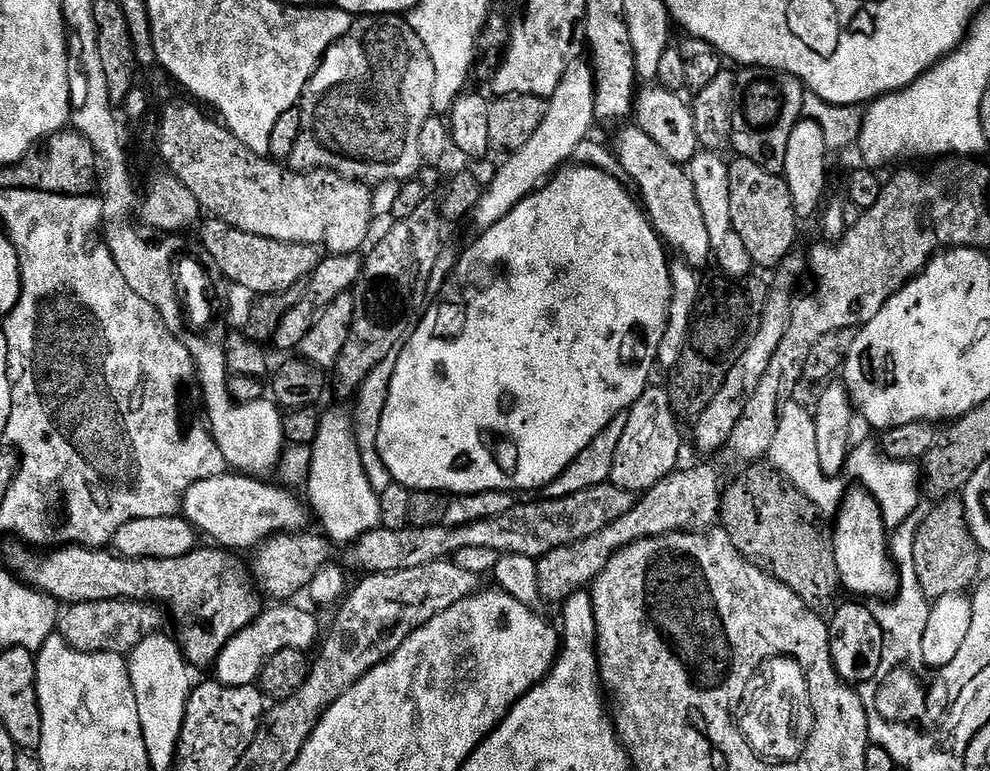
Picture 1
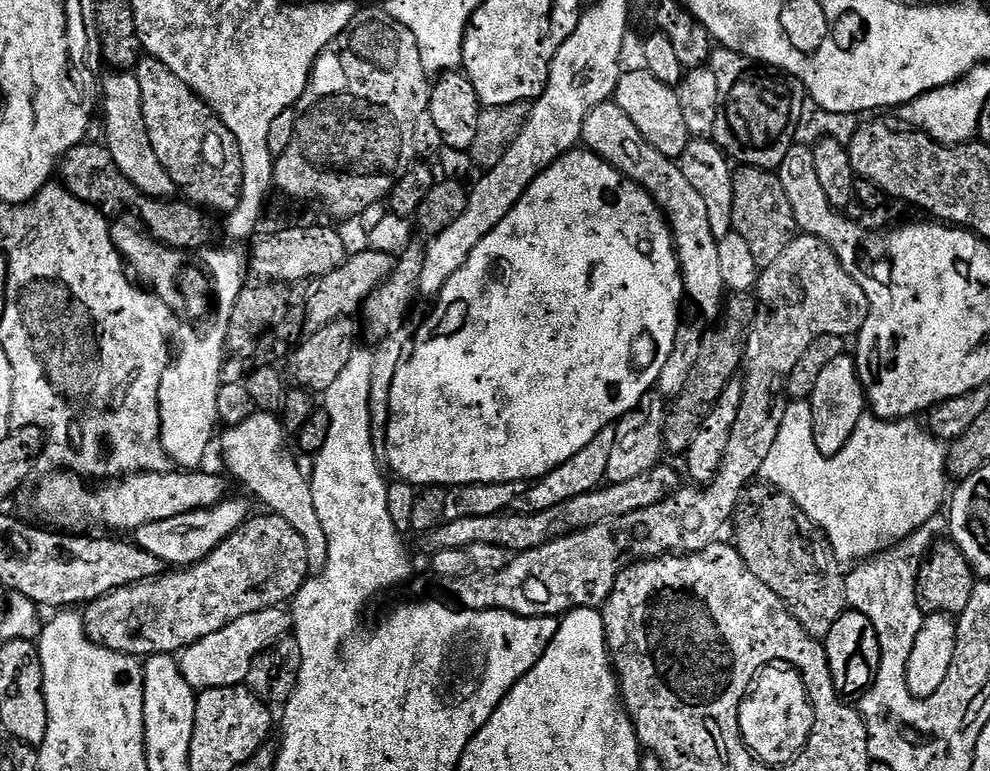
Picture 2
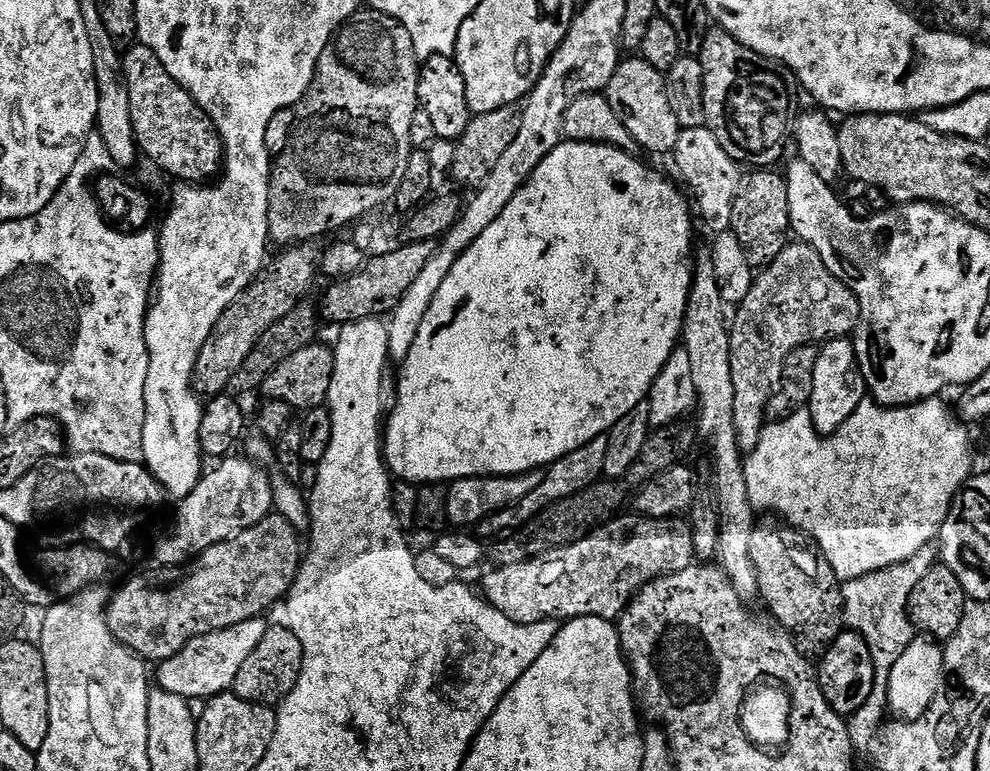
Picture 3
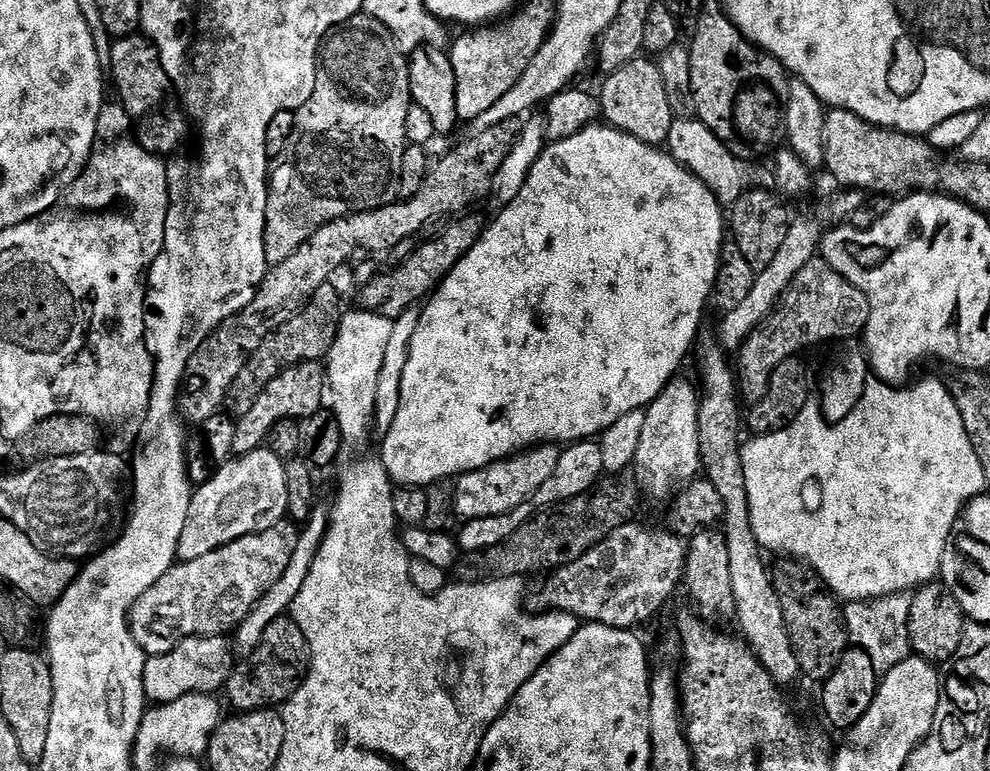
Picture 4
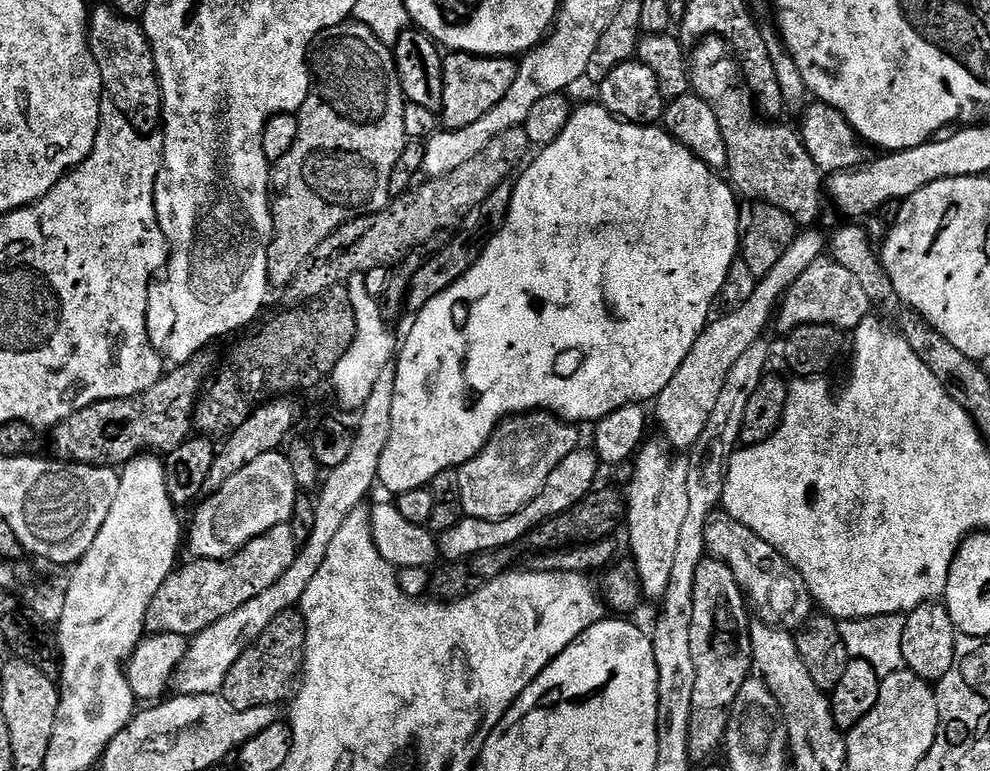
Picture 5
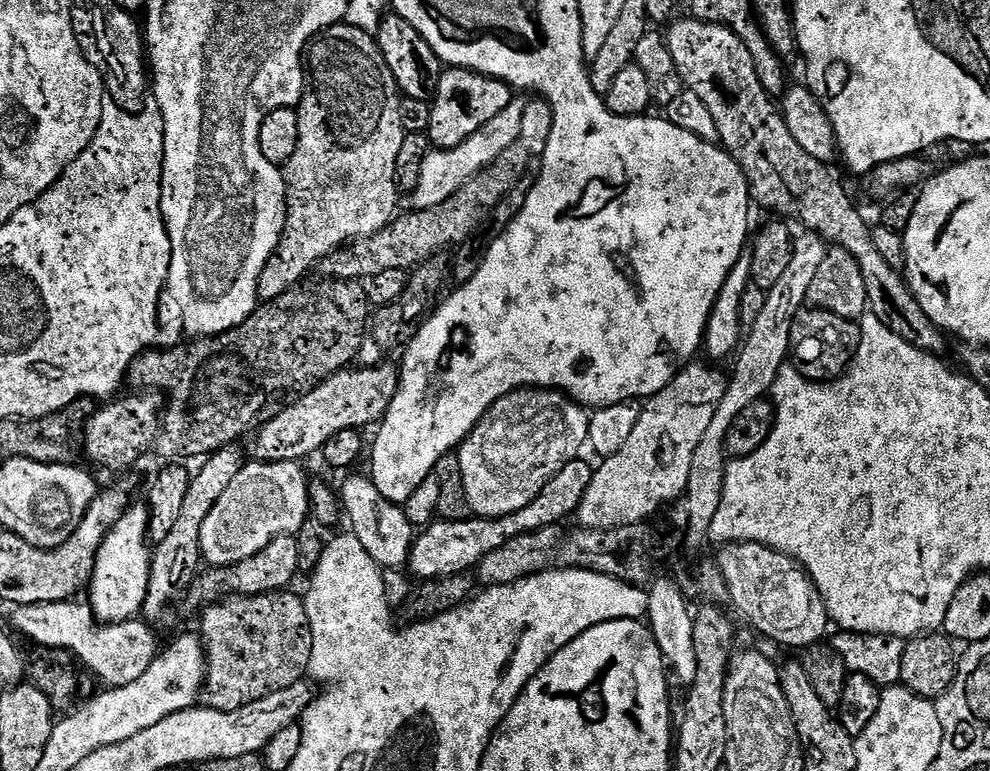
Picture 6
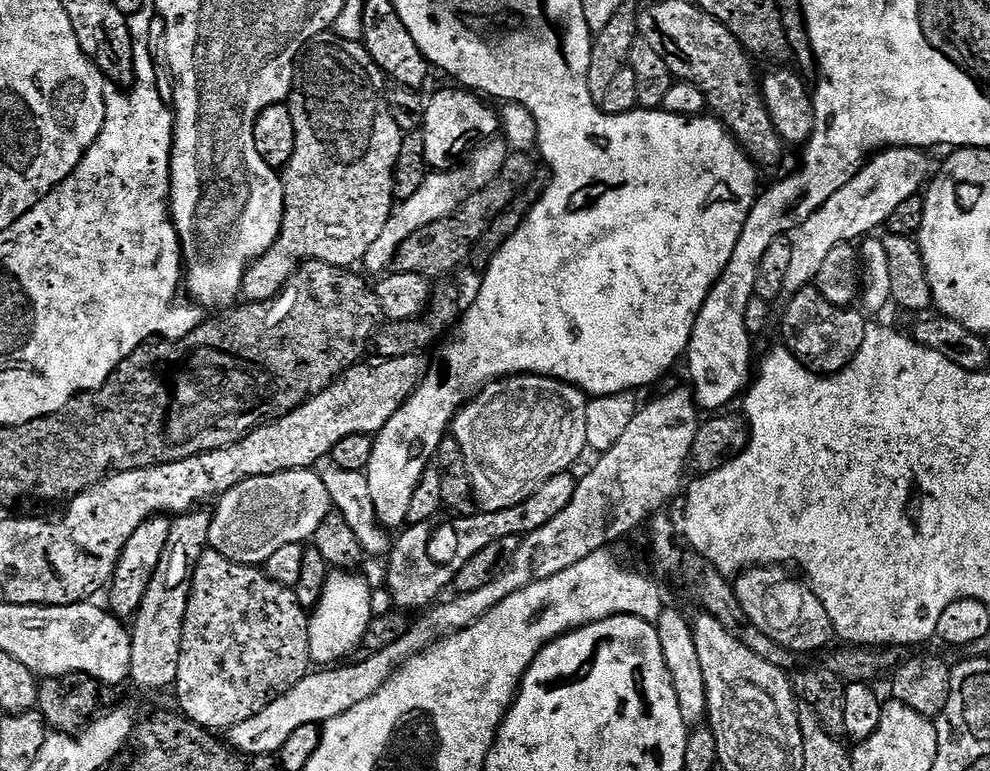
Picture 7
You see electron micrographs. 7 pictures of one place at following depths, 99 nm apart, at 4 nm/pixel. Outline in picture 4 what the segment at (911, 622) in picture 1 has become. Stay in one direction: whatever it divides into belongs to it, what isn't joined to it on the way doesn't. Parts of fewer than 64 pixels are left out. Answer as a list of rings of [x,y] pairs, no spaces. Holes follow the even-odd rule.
[[[907,592],[890,594],[877,600],[853,600],[843,605],[844,624],[848,627],[848,639],[855,647],[870,654],[877,674],[885,674],[908,658],[912,643],[908,637],[912,596]]]

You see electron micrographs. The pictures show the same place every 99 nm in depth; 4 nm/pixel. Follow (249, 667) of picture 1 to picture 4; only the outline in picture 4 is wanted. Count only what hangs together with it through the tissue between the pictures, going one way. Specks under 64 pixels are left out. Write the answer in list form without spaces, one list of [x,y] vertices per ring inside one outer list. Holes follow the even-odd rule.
[[[190,636],[173,652],[149,656],[144,662],[144,695],[153,705],[169,704],[186,694],[216,694],[227,685],[234,667],[233,649],[224,636]]]

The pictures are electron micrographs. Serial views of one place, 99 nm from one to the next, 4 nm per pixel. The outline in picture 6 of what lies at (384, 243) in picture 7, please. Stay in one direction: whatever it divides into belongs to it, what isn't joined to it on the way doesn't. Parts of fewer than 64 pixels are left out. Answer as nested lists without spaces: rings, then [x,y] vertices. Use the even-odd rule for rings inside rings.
[[[513,98],[510,106],[502,110],[502,114],[494,114],[482,130],[474,130],[466,142],[462,142],[453,148],[436,148],[429,151],[426,159],[422,162],[422,174],[418,174],[418,186],[415,192],[411,193],[411,207],[419,210],[421,208],[433,208],[442,202],[446,202],[461,188],[470,178],[476,176],[502,154],[502,150],[507,150],[509,146],[520,143],[520,131],[522,130],[522,114],[526,110],[528,100]]]

